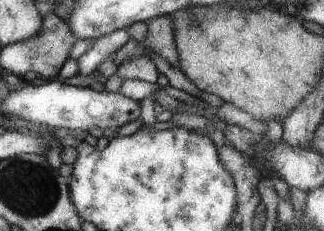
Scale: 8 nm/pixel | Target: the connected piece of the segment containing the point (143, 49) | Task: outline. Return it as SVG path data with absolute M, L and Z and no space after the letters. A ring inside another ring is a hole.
M159 16L146 21L148 31L143 43L129 38L129 41L115 54L115 65L119 67L123 61L133 57L148 57L154 53L179 69L178 53L173 37L171 17Z

